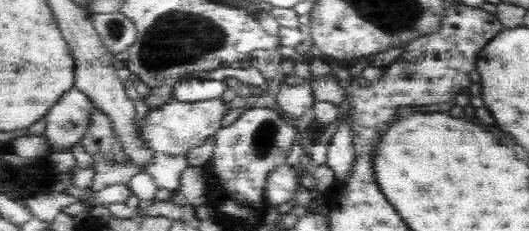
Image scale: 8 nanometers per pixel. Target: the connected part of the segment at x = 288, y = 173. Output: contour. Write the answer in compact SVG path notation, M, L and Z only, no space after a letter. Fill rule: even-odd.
M284 163L270 172L266 186L264 186L264 198L267 200L269 208L285 202L294 202L294 194L301 183L298 178L298 173L288 163Z

